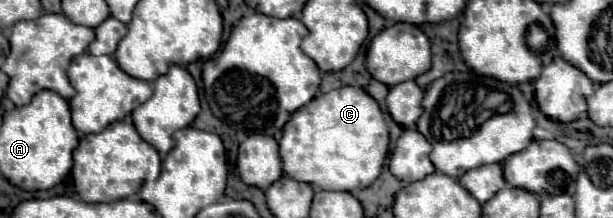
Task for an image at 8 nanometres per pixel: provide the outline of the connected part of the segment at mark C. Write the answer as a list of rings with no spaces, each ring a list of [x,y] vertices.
[[[341,87],[325,95],[317,95],[309,105],[297,109],[283,127],[279,153],[283,171],[295,181],[317,185],[325,191],[355,191],[369,187],[381,173],[383,161],[389,151],[389,131],[377,101],[361,87]]]

